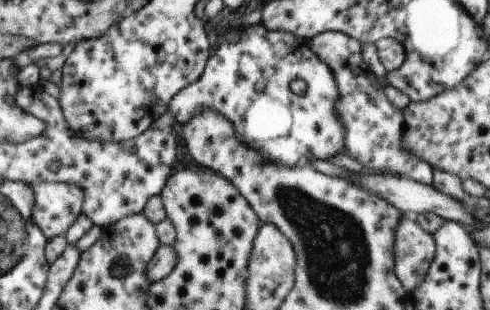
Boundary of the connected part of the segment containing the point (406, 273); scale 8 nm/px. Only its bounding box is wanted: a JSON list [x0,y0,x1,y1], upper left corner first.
[395,215,434,293]

